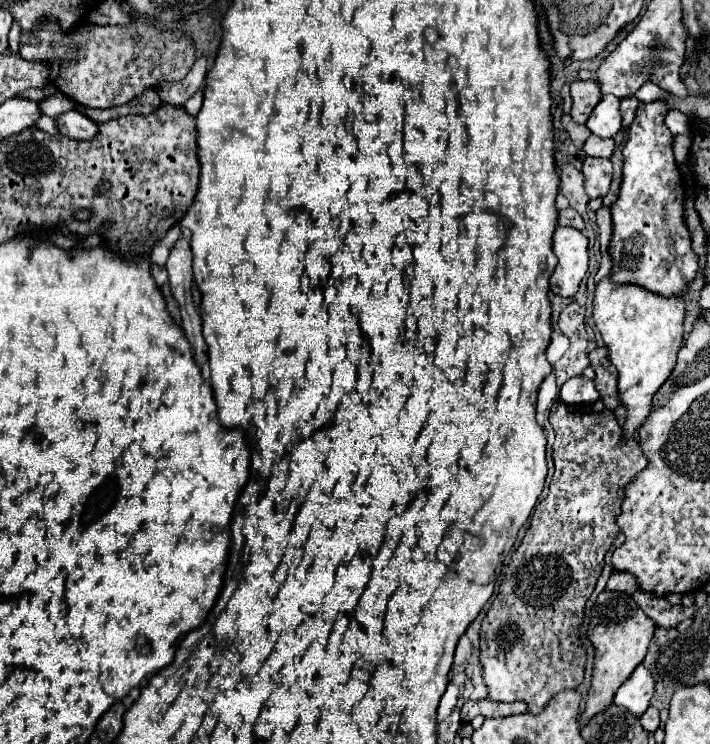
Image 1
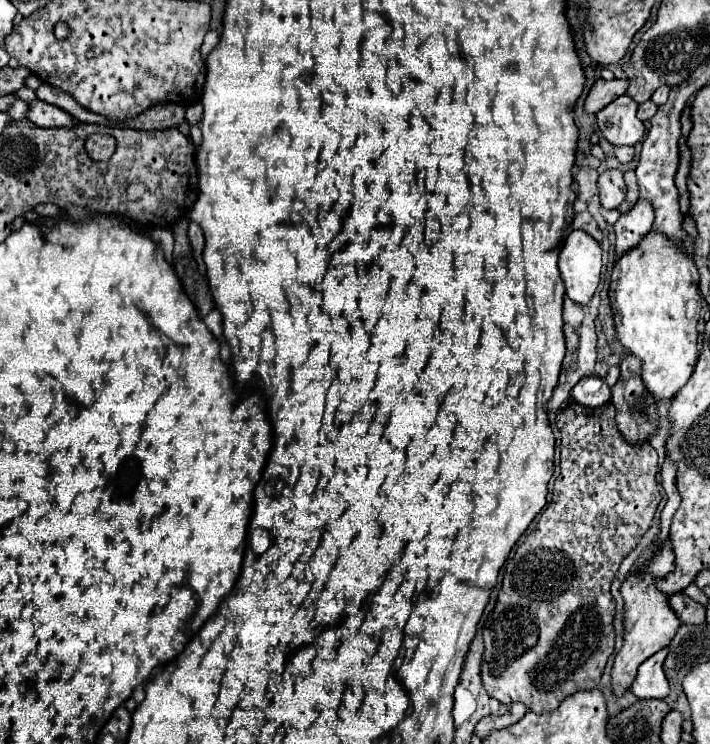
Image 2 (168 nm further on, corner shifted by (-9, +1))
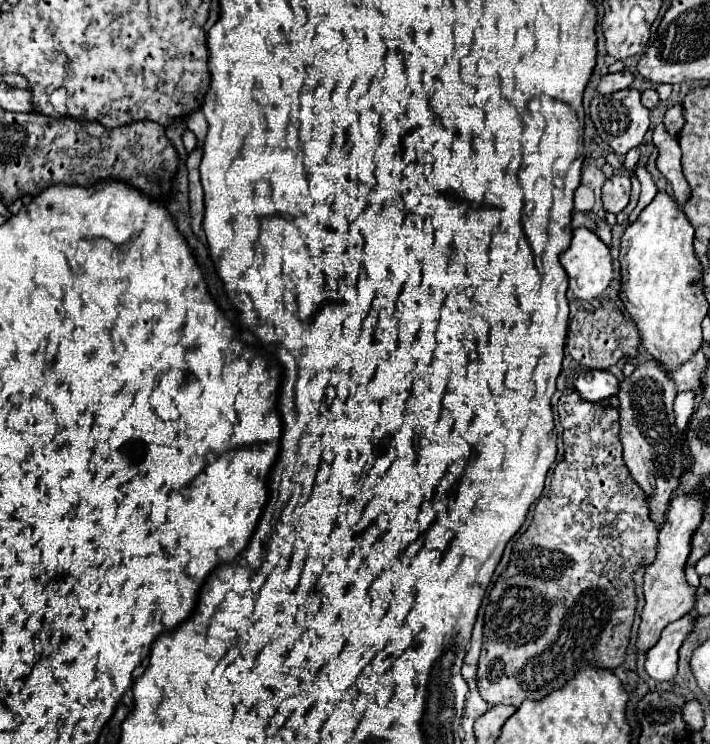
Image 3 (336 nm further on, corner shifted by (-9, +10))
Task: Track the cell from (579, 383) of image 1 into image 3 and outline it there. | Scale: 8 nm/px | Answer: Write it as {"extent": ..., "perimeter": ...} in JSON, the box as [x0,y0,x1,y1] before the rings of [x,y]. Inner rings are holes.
{"extent":[575,370,619,402],"perimeter":[[[587,370],[577,376],[575,390],[583,400],[599,402],[619,392],[619,380],[609,370]]]}

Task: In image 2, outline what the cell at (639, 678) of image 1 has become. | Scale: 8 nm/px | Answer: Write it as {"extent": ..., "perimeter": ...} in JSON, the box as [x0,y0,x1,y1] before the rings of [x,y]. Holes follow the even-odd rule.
{"extent":[631,647,669,699],"perimeter":[[[667,647],[651,655],[637,673],[631,691],[639,699],[665,699],[669,695],[669,681],[663,673],[663,661],[667,657]]]}

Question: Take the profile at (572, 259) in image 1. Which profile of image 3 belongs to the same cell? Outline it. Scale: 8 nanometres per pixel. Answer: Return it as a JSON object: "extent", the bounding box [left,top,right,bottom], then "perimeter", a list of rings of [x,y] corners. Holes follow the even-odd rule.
{"extent":[559,228,613,300],"perimeter":[[[575,228],[573,230],[573,240],[569,248],[559,256],[567,276],[569,276],[569,290],[575,294],[579,300],[593,300],[597,298],[611,282],[613,278],[613,266],[611,266],[611,256],[609,256],[609,246],[603,244],[591,230],[587,228]]]}

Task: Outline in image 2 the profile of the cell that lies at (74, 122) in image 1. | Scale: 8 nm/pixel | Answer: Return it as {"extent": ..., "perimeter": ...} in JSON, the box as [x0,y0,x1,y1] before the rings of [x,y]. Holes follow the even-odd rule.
{"extent":[27,99,73,127],"perimeter":[[[39,99],[29,101],[27,121],[35,123],[37,127],[69,127],[73,123],[73,119],[63,109]]]}

